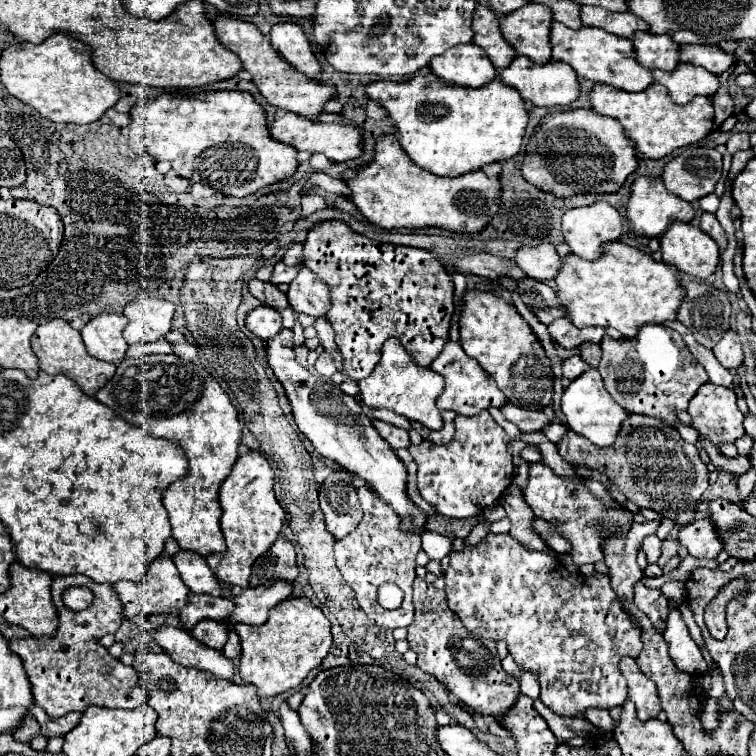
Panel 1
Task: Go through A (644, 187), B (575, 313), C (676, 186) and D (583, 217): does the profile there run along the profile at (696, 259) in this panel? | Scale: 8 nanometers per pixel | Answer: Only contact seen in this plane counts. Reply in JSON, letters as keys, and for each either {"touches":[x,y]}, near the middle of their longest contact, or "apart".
{"A":{"touches":[674,223]},"B":{"touches":[671,265]},"C":"apart","D":"apart"}

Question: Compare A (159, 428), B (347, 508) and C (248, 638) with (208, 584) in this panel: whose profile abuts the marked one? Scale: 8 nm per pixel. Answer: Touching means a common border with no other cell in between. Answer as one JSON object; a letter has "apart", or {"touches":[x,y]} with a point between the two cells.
{"A":{"touches":[193,551]},"B":"apart","C":"apart"}

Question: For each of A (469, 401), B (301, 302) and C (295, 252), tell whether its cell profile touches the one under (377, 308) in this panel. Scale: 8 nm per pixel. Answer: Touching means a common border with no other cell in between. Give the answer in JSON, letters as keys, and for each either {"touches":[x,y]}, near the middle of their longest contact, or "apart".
{"A":{"touches":[439,353]},"B":{"touches":[324,282]},"C":{"touches":[302,253]}}

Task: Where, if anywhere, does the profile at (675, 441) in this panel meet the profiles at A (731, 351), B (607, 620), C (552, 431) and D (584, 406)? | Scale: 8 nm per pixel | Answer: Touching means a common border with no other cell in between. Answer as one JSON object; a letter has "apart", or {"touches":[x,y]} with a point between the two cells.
{"A":"apart","B":"apart","C":{"touches":[562,437]},"D":{"touches":[592,441]}}

